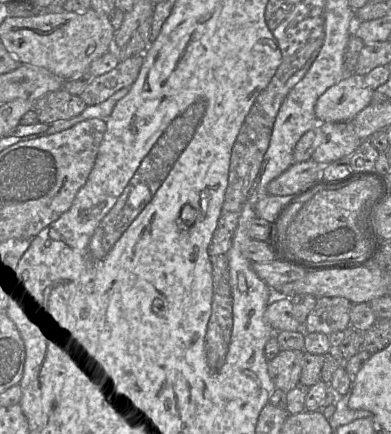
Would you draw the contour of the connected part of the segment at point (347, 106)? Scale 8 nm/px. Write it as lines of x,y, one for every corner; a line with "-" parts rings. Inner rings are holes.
356,73
346,75
318,98
315,105
318,124
351,121
371,103
372,93
364,76

